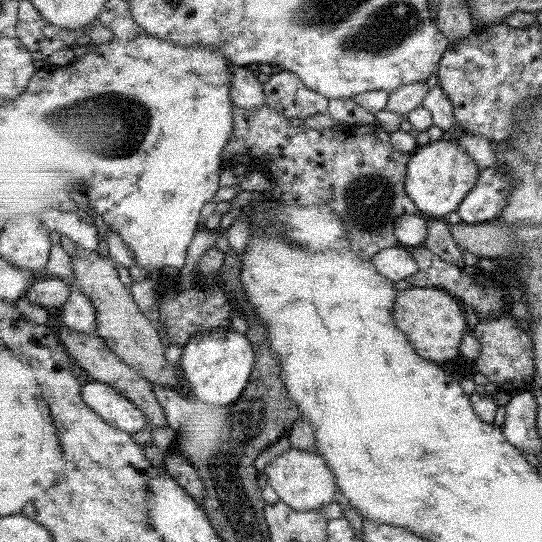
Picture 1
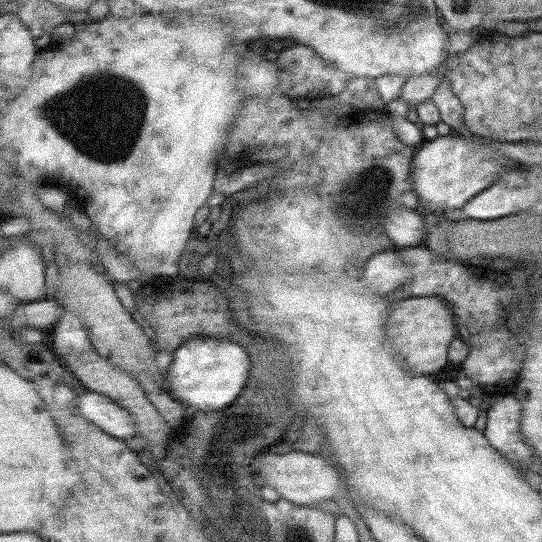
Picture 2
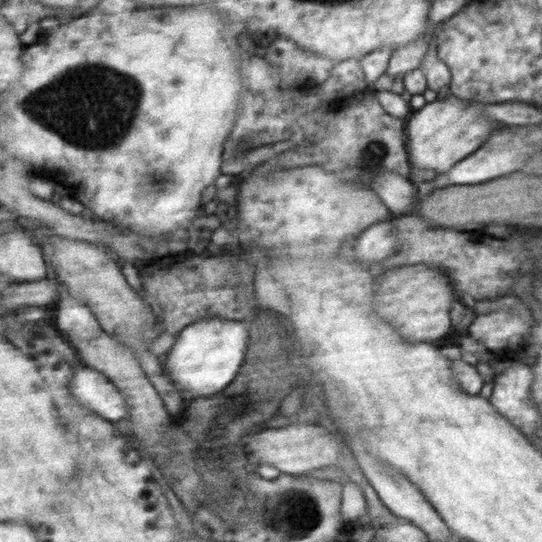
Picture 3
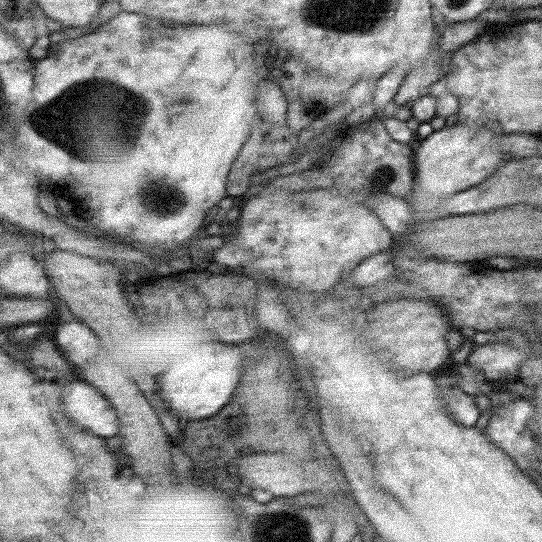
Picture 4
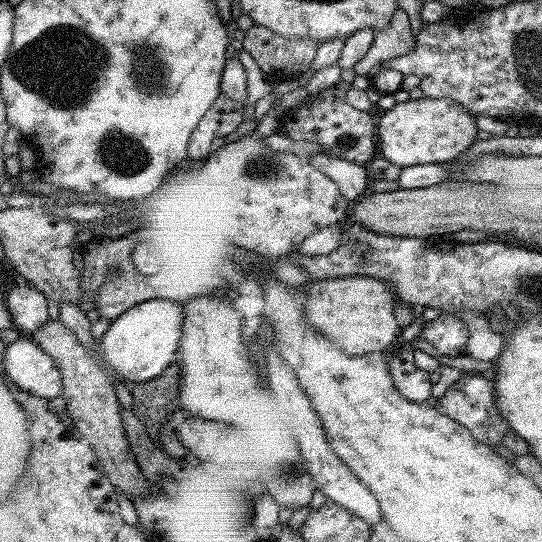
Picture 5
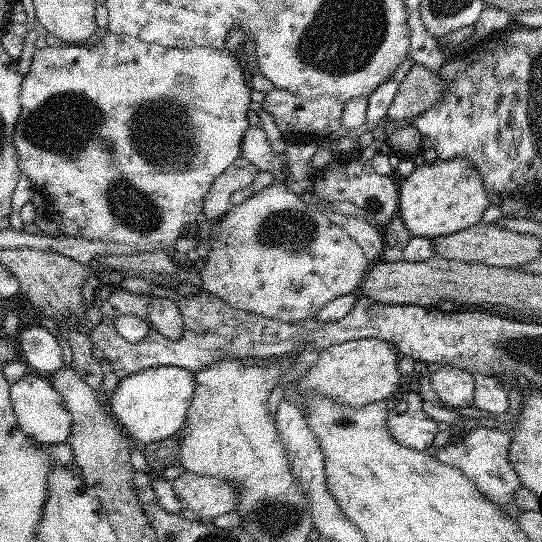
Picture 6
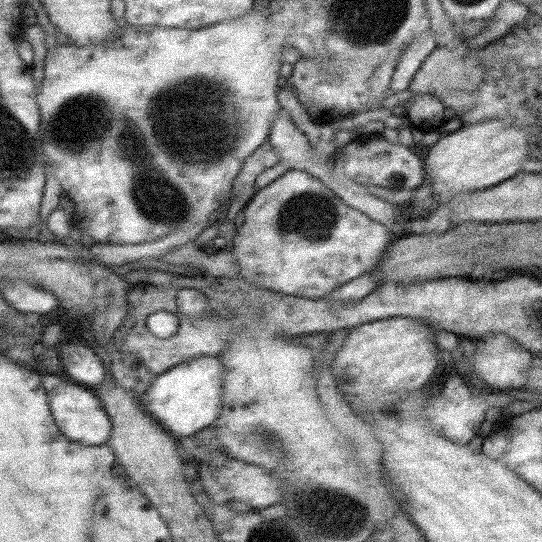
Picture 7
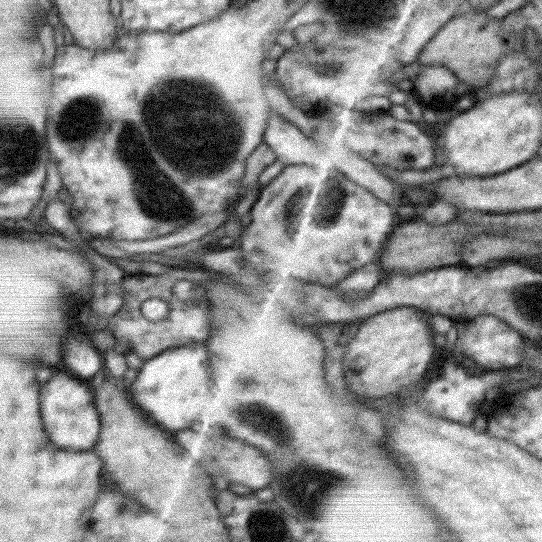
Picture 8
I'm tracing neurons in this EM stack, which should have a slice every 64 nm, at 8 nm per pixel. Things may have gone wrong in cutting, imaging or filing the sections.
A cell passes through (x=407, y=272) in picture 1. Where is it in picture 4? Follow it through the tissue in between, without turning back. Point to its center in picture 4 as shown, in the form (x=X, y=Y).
(x=377, y=269)

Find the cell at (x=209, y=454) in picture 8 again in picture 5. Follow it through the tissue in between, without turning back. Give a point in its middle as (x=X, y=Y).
(x=225, y=445)

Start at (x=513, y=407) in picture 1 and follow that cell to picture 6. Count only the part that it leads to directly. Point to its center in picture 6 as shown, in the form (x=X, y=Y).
(x=481, y=454)

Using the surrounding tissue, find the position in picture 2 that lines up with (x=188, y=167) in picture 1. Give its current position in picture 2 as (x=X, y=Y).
(x=182, y=168)

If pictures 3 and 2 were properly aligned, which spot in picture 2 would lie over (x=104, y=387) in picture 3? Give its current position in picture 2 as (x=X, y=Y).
(x=106, y=407)

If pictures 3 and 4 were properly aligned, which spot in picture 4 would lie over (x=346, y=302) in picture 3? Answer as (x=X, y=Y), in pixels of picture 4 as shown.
(x=346, y=328)

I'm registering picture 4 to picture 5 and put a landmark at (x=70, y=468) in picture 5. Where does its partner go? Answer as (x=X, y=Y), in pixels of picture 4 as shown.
(x=123, y=507)

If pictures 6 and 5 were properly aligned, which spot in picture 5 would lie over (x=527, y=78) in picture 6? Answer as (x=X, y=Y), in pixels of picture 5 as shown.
(x=513, y=44)

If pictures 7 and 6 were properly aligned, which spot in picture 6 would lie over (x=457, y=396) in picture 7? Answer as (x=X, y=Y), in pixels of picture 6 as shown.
(x=411, y=411)

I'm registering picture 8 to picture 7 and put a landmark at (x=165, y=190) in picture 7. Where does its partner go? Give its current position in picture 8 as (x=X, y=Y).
(x=170, y=194)

